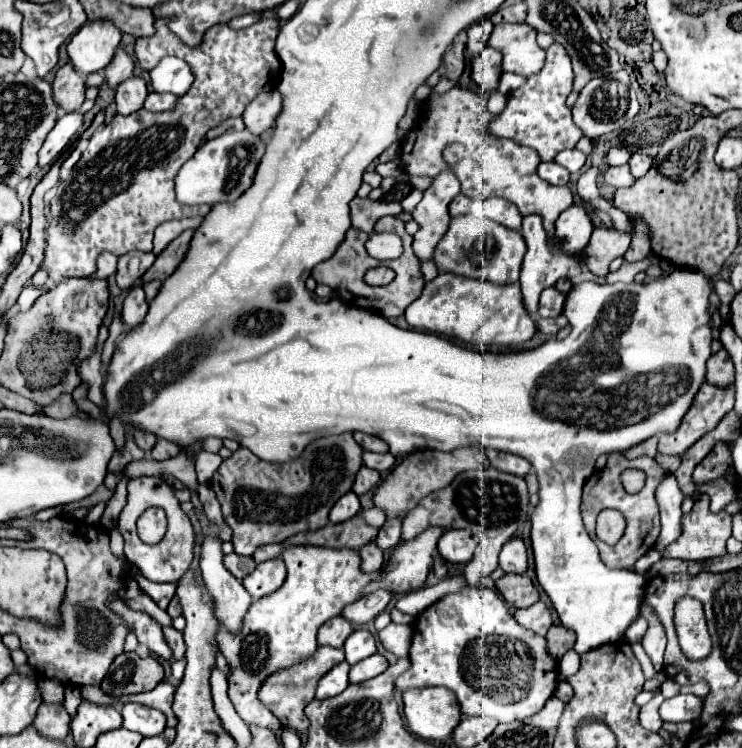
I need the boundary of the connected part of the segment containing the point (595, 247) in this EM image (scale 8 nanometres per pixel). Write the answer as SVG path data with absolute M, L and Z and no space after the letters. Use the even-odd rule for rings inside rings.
M596 228L582 256L588 269L599 277L606 277L609 265L616 256L622 256L630 246L630 234L620 234L612 228Z

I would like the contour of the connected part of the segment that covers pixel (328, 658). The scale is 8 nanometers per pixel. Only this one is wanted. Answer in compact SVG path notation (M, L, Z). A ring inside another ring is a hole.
M320 646L312 660L304 660L304 664L296 664L296 668L288 668L288 672L276 672L276 676L270 676L264 682L264 688L260 690L260 700L268 704L268 708L278 716L278 720L296 730L296 732L306 732L308 730L308 718L304 716L304 706L314 698L316 682L320 676L324 676L332 666L340 664L344 660L344 650L342 648L332 648L332 646Z

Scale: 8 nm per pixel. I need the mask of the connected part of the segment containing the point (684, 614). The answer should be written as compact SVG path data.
M682 596L674 606L674 626L680 640L680 648L688 660L702 660L712 650L712 640L706 628L706 618L700 600Z

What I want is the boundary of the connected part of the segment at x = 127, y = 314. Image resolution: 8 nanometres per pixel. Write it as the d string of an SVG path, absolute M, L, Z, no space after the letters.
M134 286L130 290L130 294L126 296L124 300L124 312L122 312L122 320L130 326L130 328L136 328L144 322L148 314L148 304L144 300L144 290L142 286Z

